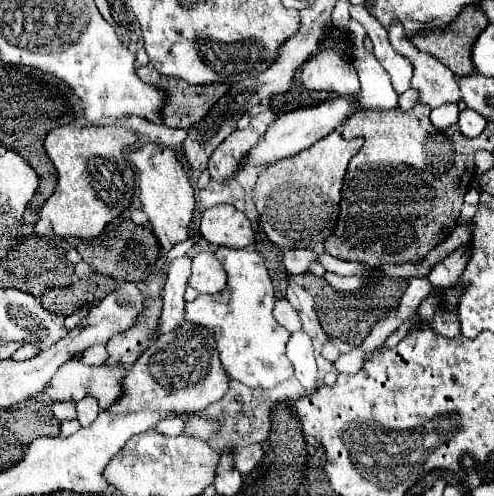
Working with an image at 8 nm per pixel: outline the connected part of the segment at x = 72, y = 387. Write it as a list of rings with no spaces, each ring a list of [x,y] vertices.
[[[71,359],[53,375],[45,393],[53,401],[79,401],[89,393],[99,401],[101,409],[107,409],[107,405],[119,397],[123,377],[123,367],[91,367]]]

